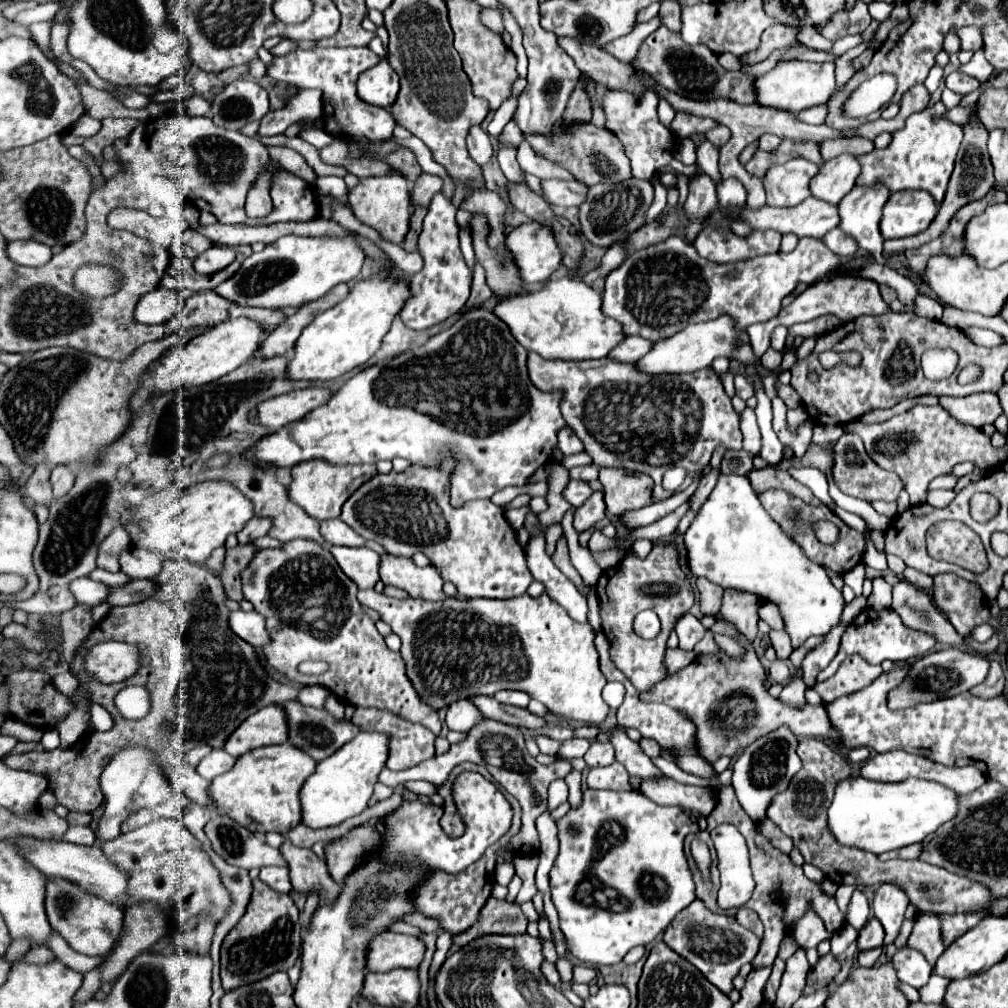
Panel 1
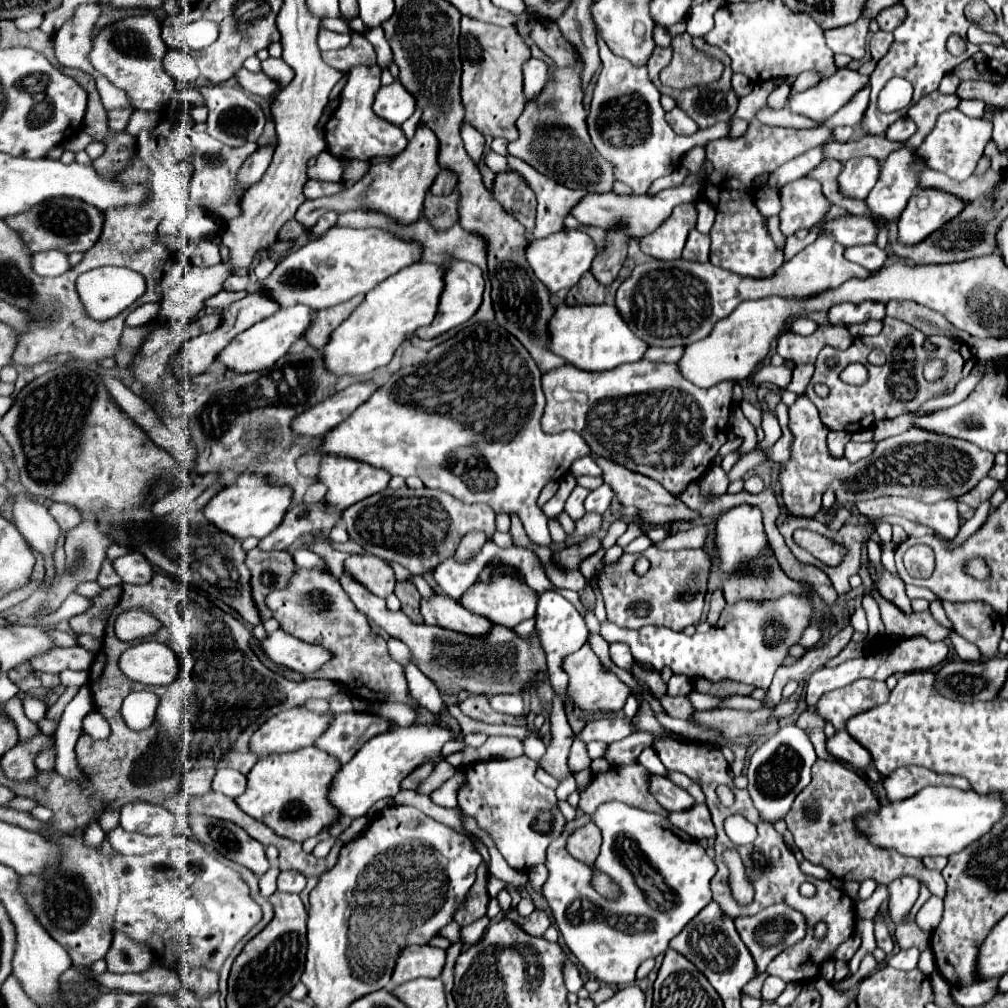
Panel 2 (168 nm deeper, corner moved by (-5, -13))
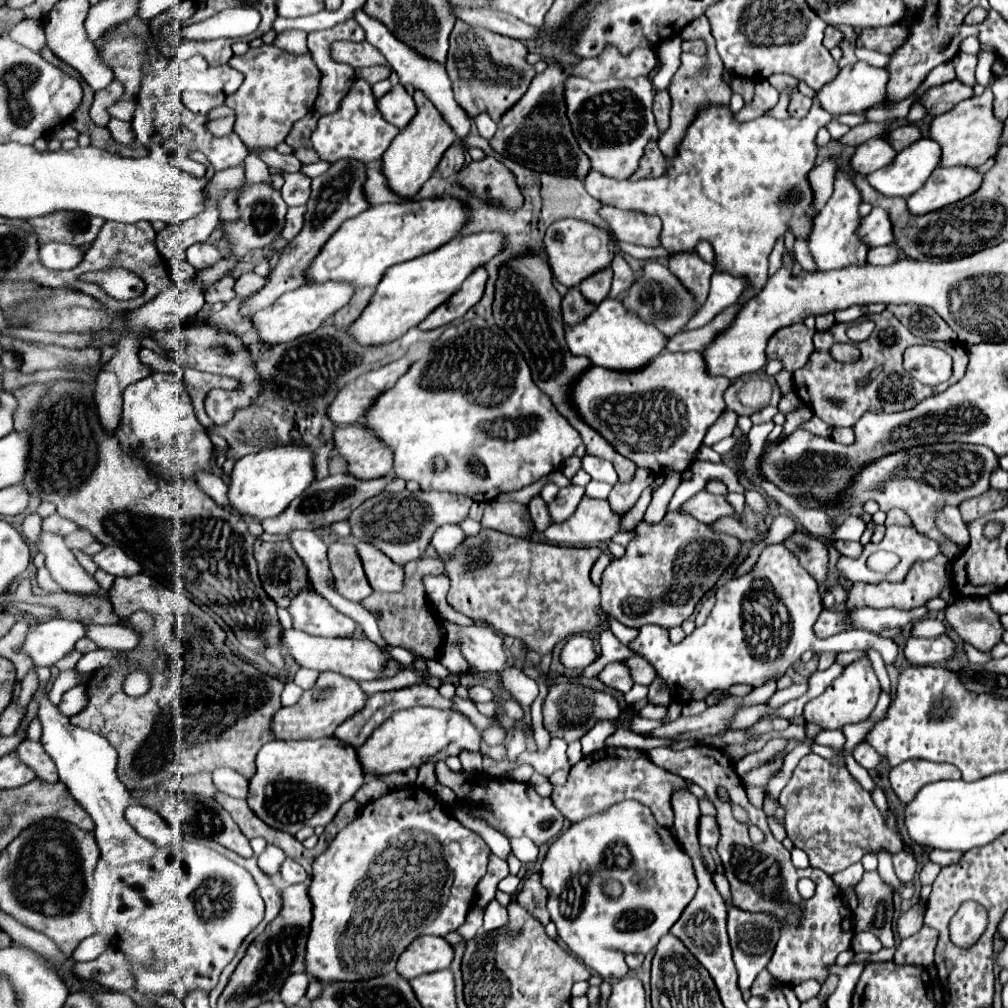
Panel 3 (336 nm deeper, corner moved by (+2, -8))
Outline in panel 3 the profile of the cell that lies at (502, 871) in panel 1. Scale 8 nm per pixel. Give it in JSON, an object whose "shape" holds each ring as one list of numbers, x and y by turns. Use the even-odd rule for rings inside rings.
{"shape":[[492,900,486,906,486,912,484,912,484,930,492,932,492,930,498,930,498,928,502,928,506,924,508,924,506,908,502,908,496,900]]}

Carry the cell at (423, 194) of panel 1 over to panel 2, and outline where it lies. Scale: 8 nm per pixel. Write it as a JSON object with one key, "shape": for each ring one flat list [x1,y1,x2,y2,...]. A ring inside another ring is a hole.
{"shape":[[441,171,439,175,437,175,437,179,433,181,433,185,431,185,431,193,433,195,449,195,449,193,453,193,453,189,455,189,455,175,453,173,449,173,449,171]]}

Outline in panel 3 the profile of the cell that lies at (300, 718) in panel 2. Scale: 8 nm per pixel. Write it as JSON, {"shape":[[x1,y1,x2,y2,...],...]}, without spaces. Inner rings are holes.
{"shape":[[322,672,312,690,304,690,294,706,280,708,272,718,272,730,278,740,314,740,332,736,340,722,364,708,368,696,362,692,356,680,348,680,336,672]]}

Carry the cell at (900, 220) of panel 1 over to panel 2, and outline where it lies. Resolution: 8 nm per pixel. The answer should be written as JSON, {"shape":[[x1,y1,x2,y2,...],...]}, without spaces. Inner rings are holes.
{"shape":[[917,189,897,221,897,241,901,245,917,245,923,237,929,237,935,229,941,229,957,217,961,209,963,203,955,195,935,189]]}

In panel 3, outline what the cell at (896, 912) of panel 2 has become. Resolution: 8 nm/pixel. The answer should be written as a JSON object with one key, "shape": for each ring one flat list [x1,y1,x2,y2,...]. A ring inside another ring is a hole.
{"shape":[[900,850,896,854,892,854,892,862,894,862,894,870,896,870,896,876,902,880,902,882,910,882,914,878,914,872,916,872,916,858,910,850]]}

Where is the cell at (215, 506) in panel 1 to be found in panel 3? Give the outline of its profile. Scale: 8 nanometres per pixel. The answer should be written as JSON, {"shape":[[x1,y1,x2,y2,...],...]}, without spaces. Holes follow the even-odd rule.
{"shape":[[286,444,264,448,256,454,248,454,240,458,230,476,228,498,238,514,254,516,256,520,264,520,270,516,282,514,288,504,300,496,314,480,314,452,304,444]]}

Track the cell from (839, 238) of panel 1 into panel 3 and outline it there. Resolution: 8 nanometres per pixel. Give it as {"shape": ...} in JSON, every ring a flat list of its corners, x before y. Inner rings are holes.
{"shape":[[896,244,878,246,868,252,868,264,874,264,874,266,888,266,888,264,894,264,898,258,900,258,900,248,896,248]]}

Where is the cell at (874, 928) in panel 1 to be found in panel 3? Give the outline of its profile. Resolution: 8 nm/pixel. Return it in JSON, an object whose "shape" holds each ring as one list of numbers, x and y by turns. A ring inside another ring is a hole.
{"shape":[[864,872,864,878,854,886,858,894,858,908,852,916,856,932,872,932,882,946,894,946,894,888,886,884,880,874]]}

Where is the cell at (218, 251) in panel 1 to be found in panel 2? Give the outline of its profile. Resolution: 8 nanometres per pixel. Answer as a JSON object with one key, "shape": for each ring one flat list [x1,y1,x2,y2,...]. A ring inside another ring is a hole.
{"shape":[[231,273,231,277,223,283,223,289,229,289,229,291,241,291,241,289,247,289,247,285,249,285,249,279,247,279,247,277]]}

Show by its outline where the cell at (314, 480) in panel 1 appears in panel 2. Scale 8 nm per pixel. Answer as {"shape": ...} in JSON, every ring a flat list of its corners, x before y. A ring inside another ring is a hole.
{"shape":[[327,455,327,457,321,457,317,479,321,483,325,483,325,487,327,487,323,503,329,505,331,509,335,509,337,513,343,513,347,507,355,505,357,501,361,501,361,499,365,499,365,497,369,497,373,493,383,491,391,477,383,469,375,469,371,465,365,465,365,463,359,463,359,461,353,461,353,459]]}

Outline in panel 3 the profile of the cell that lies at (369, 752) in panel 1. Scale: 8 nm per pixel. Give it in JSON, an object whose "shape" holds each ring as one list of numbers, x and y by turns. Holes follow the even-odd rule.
{"shape":[[410,708,394,712,382,726,378,726,364,746,358,748,366,776,380,776,388,772,400,772,410,766,422,766,424,762,440,762,448,756,460,756,466,752,480,752,480,732,458,710,440,708]]}

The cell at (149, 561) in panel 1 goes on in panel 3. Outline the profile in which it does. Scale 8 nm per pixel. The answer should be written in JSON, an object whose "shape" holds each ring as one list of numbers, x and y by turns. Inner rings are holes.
{"shape":[[104,546,102,552,92,556,92,560,98,564,98,568,112,576,134,576,140,572,140,564,132,560,122,548]]}

